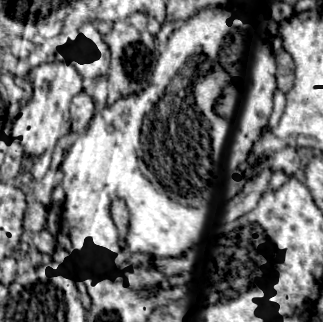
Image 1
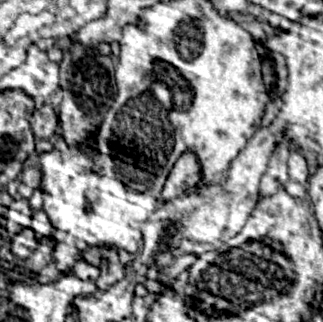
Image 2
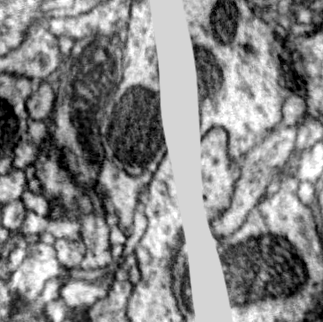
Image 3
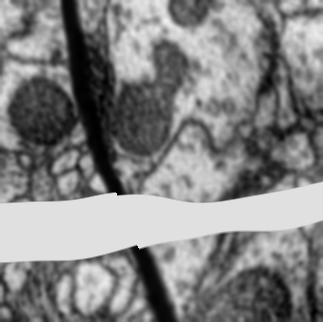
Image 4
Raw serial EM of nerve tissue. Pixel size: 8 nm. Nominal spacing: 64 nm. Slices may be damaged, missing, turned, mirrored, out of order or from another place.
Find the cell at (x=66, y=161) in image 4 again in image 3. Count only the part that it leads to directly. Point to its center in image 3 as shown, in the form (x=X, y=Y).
(x=9, y=188)

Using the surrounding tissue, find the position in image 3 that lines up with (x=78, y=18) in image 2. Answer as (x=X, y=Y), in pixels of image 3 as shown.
(x=96, y=0)

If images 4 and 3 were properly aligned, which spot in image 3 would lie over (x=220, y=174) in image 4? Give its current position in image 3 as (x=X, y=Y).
(x=237, y=173)

